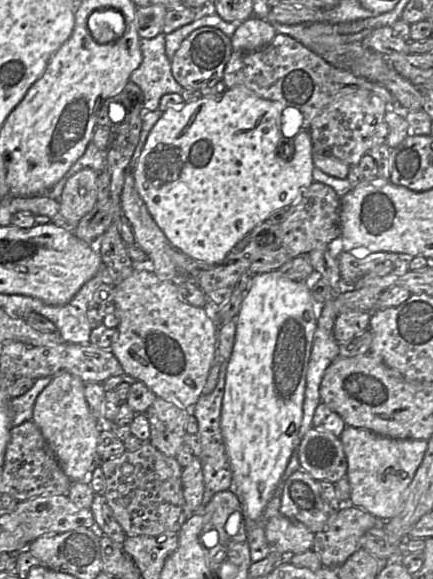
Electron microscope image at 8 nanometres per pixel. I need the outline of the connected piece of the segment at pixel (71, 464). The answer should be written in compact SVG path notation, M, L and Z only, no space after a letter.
M62 372L37 397L32 420L55 453L61 468L73 482L81 482L95 464L95 453L100 432L106 424L99 424L92 414L84 394L84 382L77 376Z

